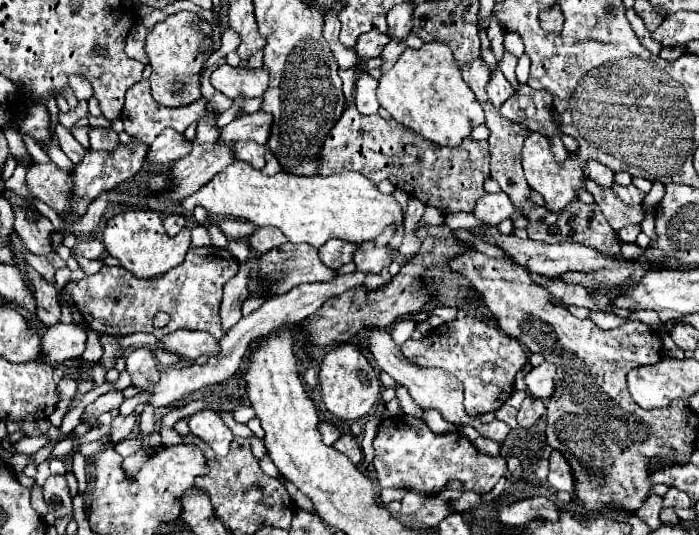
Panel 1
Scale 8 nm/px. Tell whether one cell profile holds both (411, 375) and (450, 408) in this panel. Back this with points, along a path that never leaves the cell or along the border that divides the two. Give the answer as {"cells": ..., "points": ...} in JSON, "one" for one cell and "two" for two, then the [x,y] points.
{"cells":"one","points":[[430,391]]}

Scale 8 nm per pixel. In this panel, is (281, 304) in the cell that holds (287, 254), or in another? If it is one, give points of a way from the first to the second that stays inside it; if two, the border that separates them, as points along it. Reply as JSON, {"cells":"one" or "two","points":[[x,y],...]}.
{"cells":"two","points":[[270,295],[283,295],[284,293],[288,293],[288,291],[291,291],[294,287],[306,283],[325,283],[331,281],[337,275]]}

